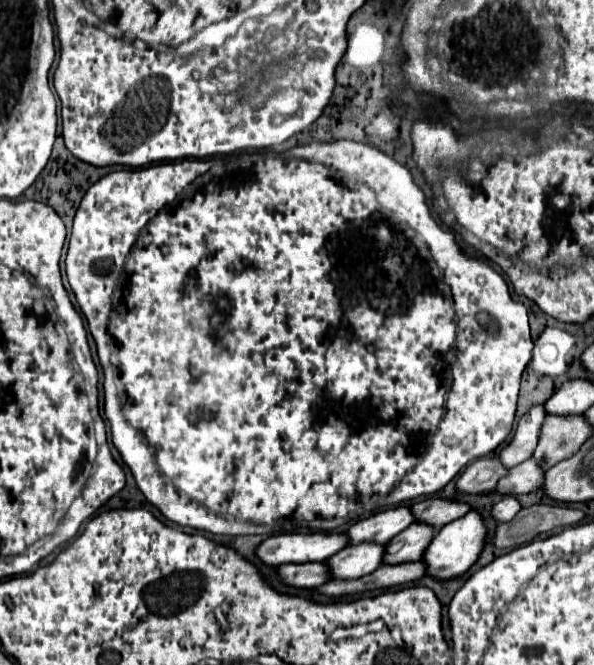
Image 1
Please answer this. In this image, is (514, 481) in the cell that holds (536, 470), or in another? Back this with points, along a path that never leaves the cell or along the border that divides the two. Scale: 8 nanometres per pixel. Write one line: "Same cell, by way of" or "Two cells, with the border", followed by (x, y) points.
Same cell, by way of (526, 474)

